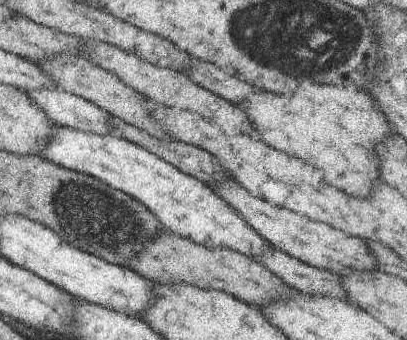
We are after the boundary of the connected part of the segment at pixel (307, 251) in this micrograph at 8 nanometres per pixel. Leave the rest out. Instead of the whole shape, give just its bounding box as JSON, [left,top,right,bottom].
[213,177,373,276]

